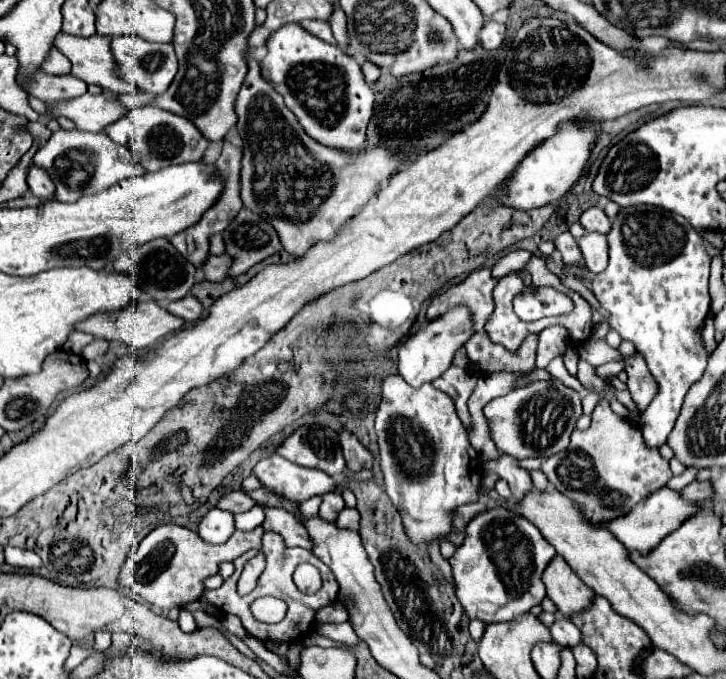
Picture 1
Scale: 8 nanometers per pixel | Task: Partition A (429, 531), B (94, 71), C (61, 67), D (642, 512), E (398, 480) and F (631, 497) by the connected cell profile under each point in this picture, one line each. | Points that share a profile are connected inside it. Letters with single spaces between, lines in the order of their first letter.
A E
B
C
D
F

